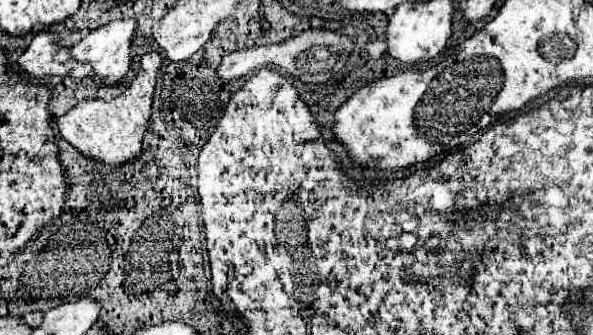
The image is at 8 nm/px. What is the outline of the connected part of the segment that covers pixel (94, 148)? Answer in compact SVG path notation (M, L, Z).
M147 52L141 58L141 68L133 80L133 84L113 100L105 102L101 98L81 100L67 114L57 118L57 126L61 136L75 146L85 156L101 160L109 166L119 166L127 160L133 160L143 150L143 136L151 126L151 102L155 92L157 72L161 68L159 52Z

